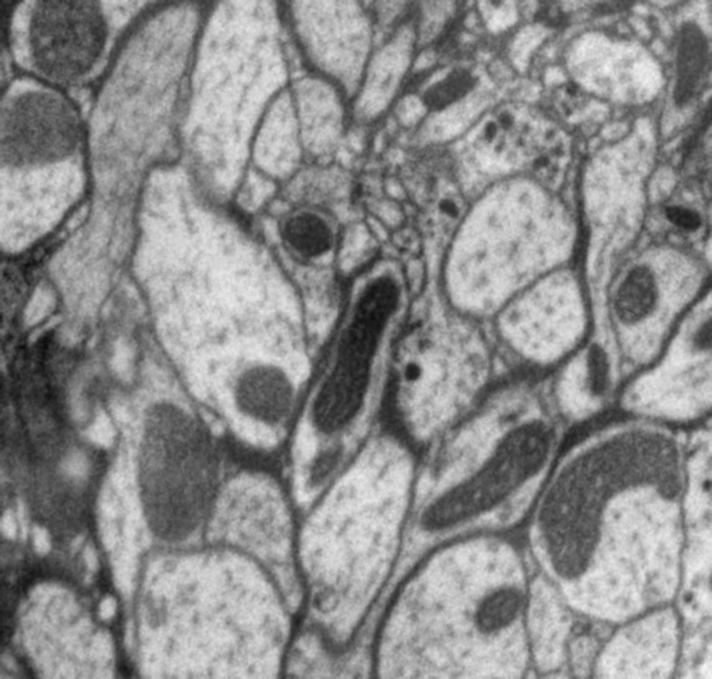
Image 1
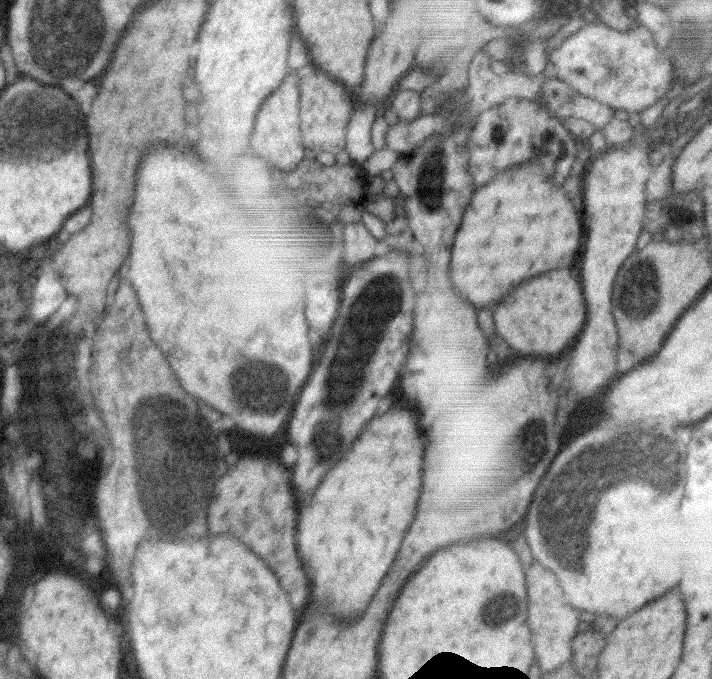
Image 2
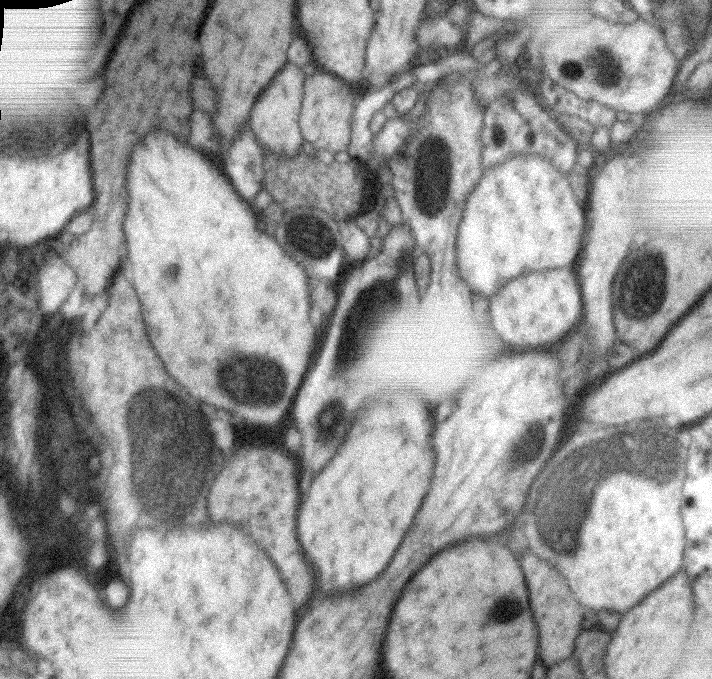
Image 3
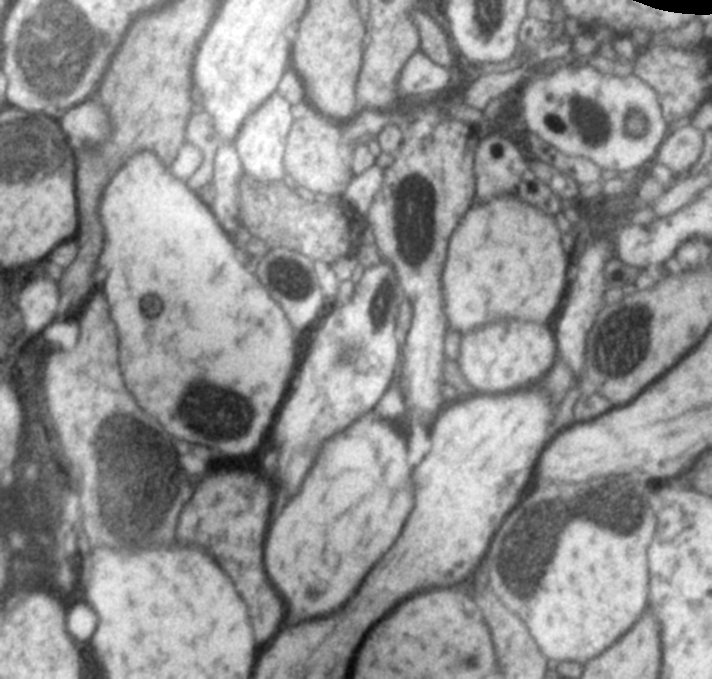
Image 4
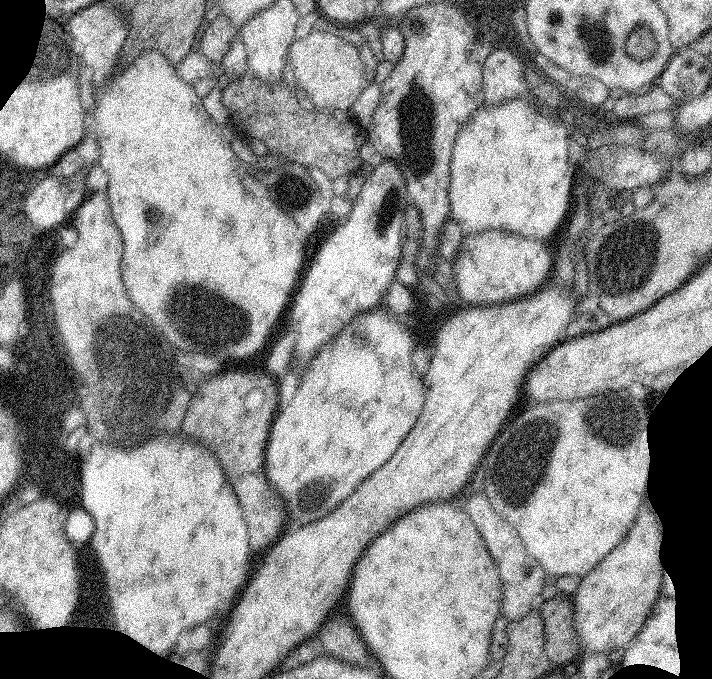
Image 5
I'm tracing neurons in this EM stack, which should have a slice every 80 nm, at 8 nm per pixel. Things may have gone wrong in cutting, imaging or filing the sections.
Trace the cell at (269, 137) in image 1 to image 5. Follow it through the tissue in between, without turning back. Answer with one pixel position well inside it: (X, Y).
(268, 37)

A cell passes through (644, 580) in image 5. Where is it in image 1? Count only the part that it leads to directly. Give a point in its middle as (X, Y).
(631, 671)

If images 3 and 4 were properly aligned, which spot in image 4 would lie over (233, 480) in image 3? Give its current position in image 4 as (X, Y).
(200, 516)

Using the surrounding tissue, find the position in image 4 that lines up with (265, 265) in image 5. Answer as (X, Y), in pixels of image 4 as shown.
(264, 353)

